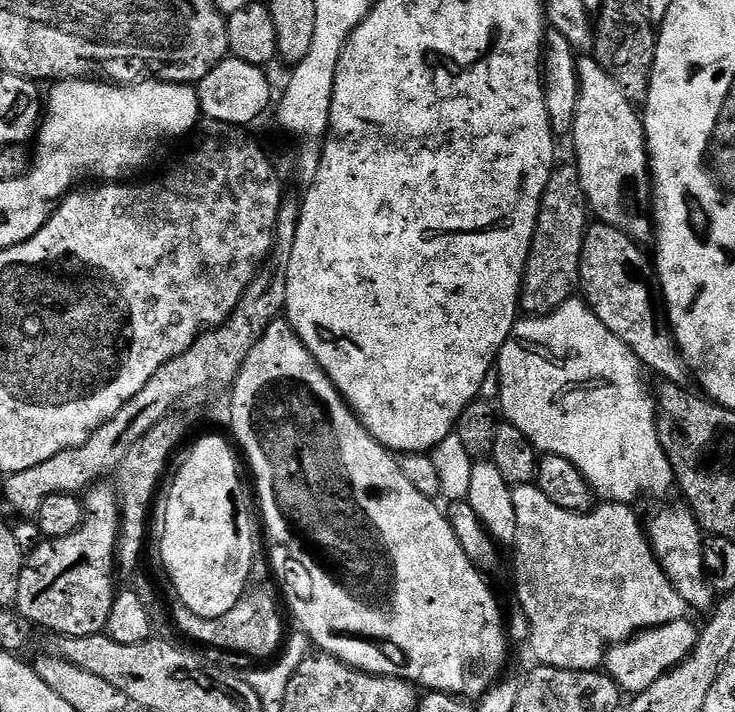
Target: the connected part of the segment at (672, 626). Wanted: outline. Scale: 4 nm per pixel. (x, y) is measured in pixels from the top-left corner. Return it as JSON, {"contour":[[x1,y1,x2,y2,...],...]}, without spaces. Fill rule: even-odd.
{"contour":[[686,618,675,620,673,623,663,624,661,627,643,631,629,640,615,643,605,653,605,671,619,685,623,693,627,695,630,693,630,696,644,693,665,672,675,668,692,652,699,631,697,625,694,626,689,622,690,620],[664,636,668,636,668,640,664,640]]}

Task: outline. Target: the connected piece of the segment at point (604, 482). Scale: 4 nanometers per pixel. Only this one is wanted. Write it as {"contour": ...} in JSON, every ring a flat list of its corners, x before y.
{"contour":[[571,298,564,304,558,306,552,312,544,315,529,315,527,318,517,319,512,332,508,335,508,340,502,346,498,357,498,372,500,368,500,402,498,406,503,419,514,425,515,428,522,428,528,440,535,442,537,451,560,455,569,460,570,463,578,468,579,472,585,477,591,489,595,491,597,497,607,503,632,504,640,496,656,496,658,498,666,495,671,486,675,485,675,472,669,461,668,454,661,442,658,421,658,404,648,388,644,376,646,377,643,365,639,358,617,335,614,335,592,312,587,301,580,298]]}

